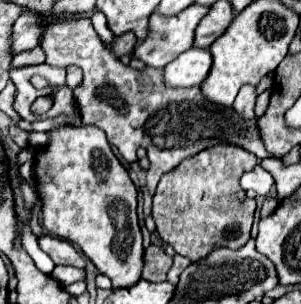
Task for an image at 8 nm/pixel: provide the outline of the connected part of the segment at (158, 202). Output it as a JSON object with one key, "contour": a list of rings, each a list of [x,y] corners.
{"contour":[[[221,144],[219,148],[207,148],[207,152],[191,156],[191,160],[167,172],[153,194],[151,208],[161,240],[191,262],[203,260],[217,248],[243,248],[251,234],[255,200],[249,200],[243,190],[239,198],[239,176],[255,164],[255,156],[243,152],[243,148]]]}

